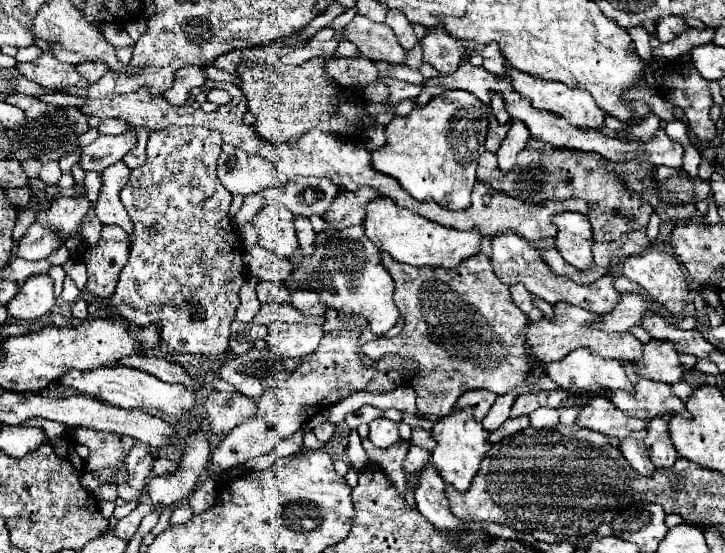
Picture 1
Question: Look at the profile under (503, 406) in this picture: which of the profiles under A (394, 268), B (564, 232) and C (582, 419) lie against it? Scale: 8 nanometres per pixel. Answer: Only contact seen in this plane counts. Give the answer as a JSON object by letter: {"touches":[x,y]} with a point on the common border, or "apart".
{"A":{"touches":[508,393]},"B":"apart","C":"apart"}

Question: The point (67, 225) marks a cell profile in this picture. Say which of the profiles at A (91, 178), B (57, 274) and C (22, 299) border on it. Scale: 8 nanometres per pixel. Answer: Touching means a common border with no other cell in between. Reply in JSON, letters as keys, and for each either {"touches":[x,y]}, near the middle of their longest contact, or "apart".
{"A":{"touches":[90,200]},"B":"apart","C":"apart"}

